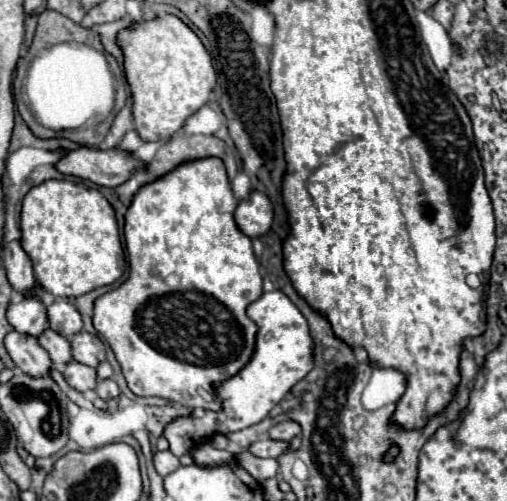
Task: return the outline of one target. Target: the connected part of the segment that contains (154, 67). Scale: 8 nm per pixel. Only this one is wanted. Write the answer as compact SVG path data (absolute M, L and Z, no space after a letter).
M163 16L151 22L133 24L117 36L125 54L125 74L131 86L135 130L143 142L167 142L185 120L207 104L215 88L211 56L199 36L177 16Z

